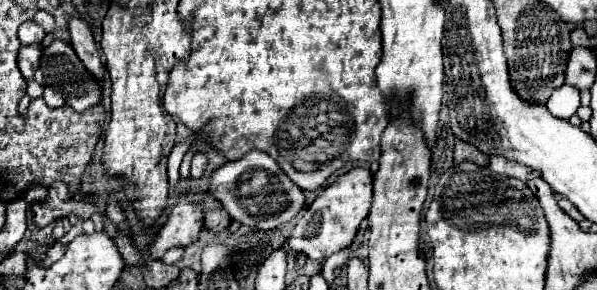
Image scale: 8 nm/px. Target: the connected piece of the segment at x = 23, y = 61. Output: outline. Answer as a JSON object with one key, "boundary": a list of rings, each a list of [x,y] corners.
{"boundary":[[[31,44],[31,46],[21,46],[19,54],[17,54],[17,66],[21,70],[21,74],[25,76],[25,80],[31,80],[37,66],[41,60],[41,46]]]}

